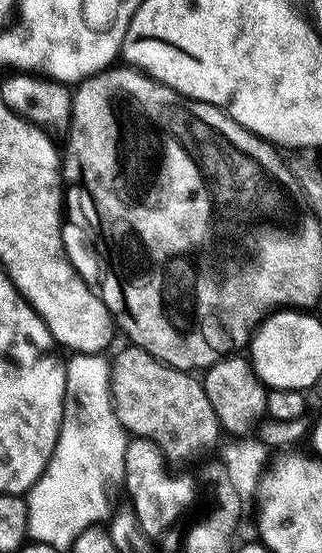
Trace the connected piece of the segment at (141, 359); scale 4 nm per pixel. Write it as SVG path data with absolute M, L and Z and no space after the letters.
M135 346L125 347L116 358L112 373L112 401L122 426L129 435L137 439L156 438L172 458L186 458L196 454L198 450L208 448L214 438L222 438L222 425L210 400L206 397L203 383L193 373L183 369L170 367L152 355L146 354Z

